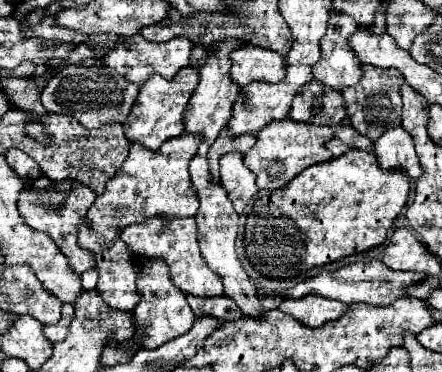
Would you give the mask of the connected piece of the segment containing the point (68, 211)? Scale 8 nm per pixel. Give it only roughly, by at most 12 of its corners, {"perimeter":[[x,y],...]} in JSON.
{"perimeter":[[71,181],[71,193],[53,211],[25,185],[19,213],[31,229],[47,233],[77,275],[95,267],[77,245],[77,223],[95,191]]}

